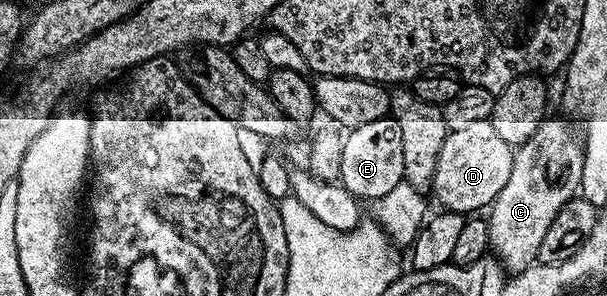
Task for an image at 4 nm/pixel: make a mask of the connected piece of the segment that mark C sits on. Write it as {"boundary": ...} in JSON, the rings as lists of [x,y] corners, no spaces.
{"boundary":[[[543,119],[541,125],[537,125],[537,133],[514,148],[515,160],[509,181],[505,181],[505,189],[501,189],[491,202],[486,216],[490,250],[504,272],[518,273],[536,266],[541,241],[545,241],[545,233],[549,225],[553,225],[553,217],[557,217],[565,204],[580,194],[583,139],[580,132],[579,135],[575,132],[576,124],[563,119]]]}

